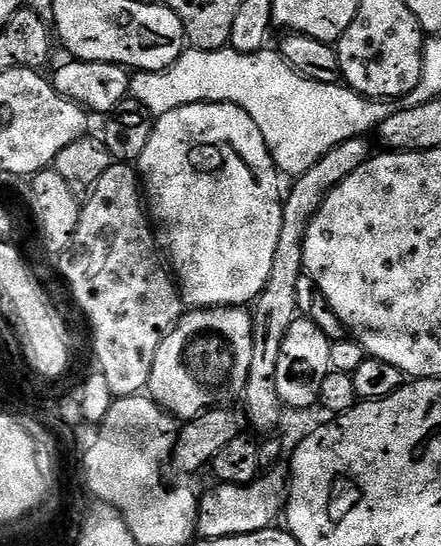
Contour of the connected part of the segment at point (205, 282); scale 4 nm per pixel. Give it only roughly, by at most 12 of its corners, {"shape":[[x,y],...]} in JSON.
{"shape":[[235,105],[157,118],[136,163],[190,309],[249,306],[283,190]]}

